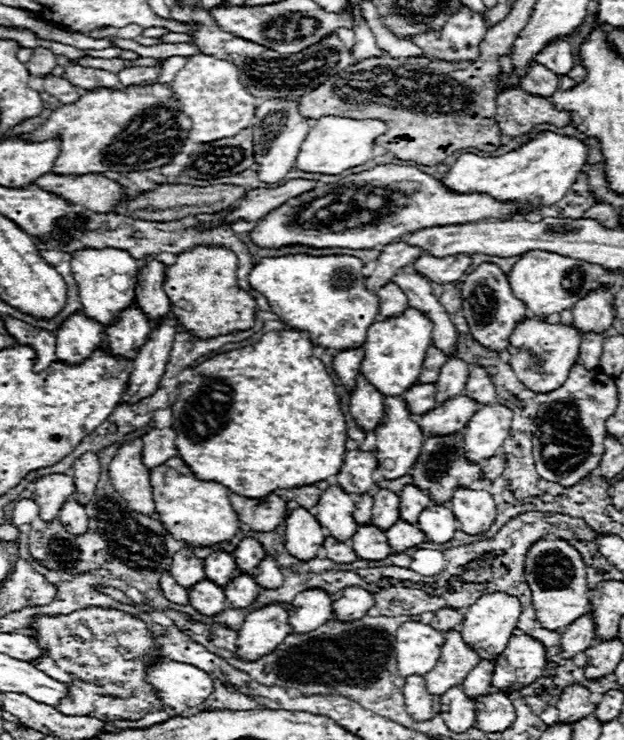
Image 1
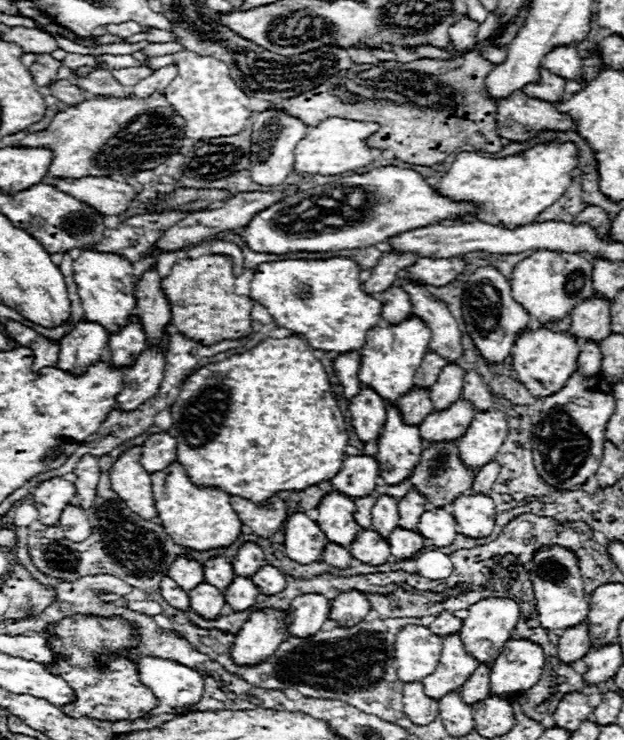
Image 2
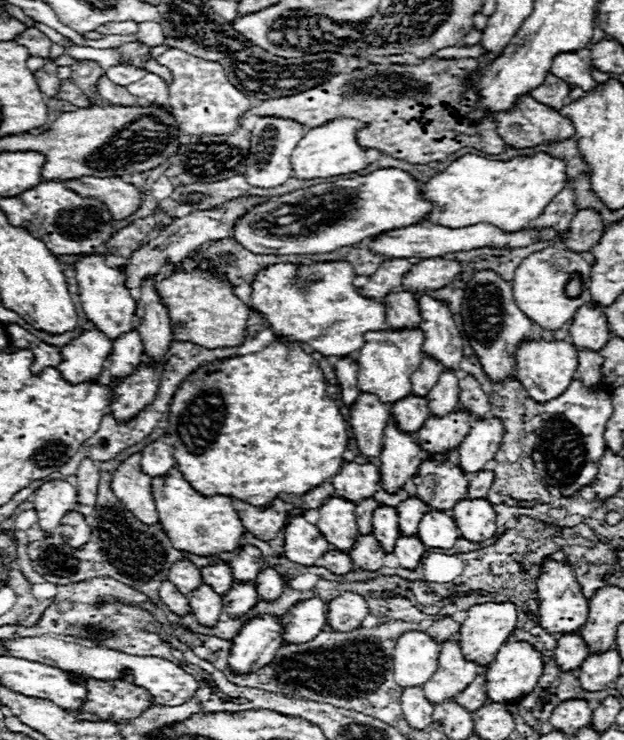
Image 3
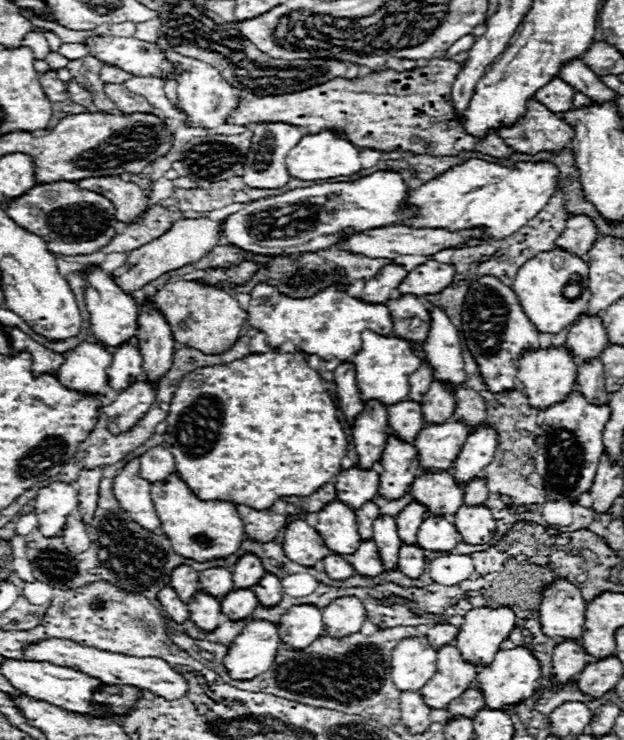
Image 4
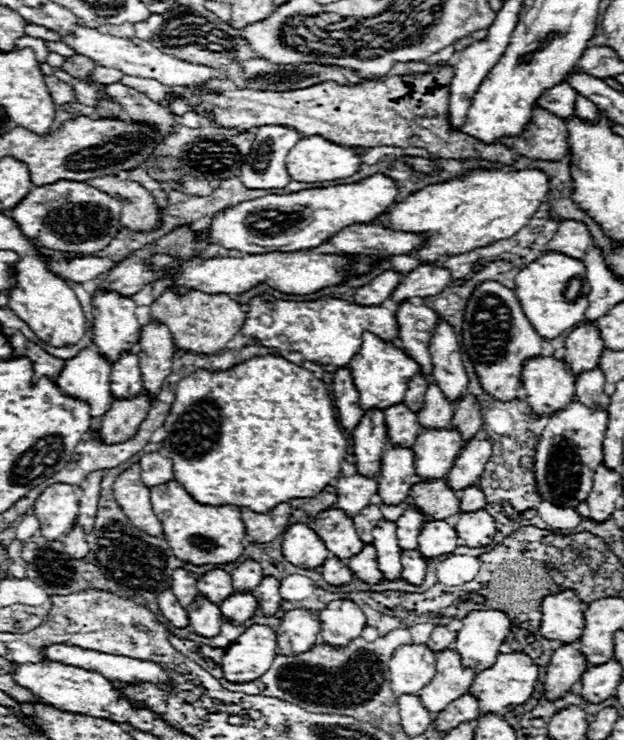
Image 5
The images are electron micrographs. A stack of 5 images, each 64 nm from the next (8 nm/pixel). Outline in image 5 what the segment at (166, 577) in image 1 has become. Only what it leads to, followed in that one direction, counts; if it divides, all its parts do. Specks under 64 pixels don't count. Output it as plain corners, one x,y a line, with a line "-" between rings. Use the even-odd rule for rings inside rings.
170,590
162,592
158,596
158,608
160,608
160,614
176,628
186,628
188,626
188,614
186,610
178,604
178,600
172,596

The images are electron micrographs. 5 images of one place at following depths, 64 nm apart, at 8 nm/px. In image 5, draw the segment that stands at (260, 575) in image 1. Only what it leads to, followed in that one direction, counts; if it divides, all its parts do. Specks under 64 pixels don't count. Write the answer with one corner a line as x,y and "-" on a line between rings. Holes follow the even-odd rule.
266,576
258,588
254,588
252,596
258,602
258,610
266,616
274,616
280,606
282,606
282,596
280,596
280,582
274,580
272,576

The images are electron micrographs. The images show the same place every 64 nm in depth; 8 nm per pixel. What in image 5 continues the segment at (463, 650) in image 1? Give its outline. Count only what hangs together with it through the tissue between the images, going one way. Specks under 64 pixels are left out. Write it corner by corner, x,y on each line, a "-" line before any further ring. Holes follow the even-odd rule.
454,650
438,652
438,676
434,676
434,684
418,692
418,698
428,712
442,712
450,702
468,692
474,676
474,670
462,668
460,656

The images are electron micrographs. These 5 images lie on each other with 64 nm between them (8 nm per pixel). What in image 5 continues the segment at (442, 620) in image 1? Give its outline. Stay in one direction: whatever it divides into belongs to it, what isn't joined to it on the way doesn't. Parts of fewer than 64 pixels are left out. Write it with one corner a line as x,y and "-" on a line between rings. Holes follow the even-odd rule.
436,626
436,628
432,630
432,636
430,636
430,640
428,640
428,646
430,646
430,650
434,650
434,652
442,652
442,650
446,650
446,648
452,648
454,640
456,640
456,632
448,630
446,626

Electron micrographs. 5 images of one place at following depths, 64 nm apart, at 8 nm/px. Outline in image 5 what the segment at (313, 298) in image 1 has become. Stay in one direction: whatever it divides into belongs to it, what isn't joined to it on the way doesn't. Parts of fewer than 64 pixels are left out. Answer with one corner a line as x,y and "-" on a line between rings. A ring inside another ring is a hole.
260,294
250,302
246,324
242,326
244,336
254,342
258,340
266,348
300,352
306,362
318,362
324,366
334,364
338,368
348,366
360,350
362,332
372,332
384,342
398,342
396,314
384,306
362,308
358,304
328,296
312,302
288,302

